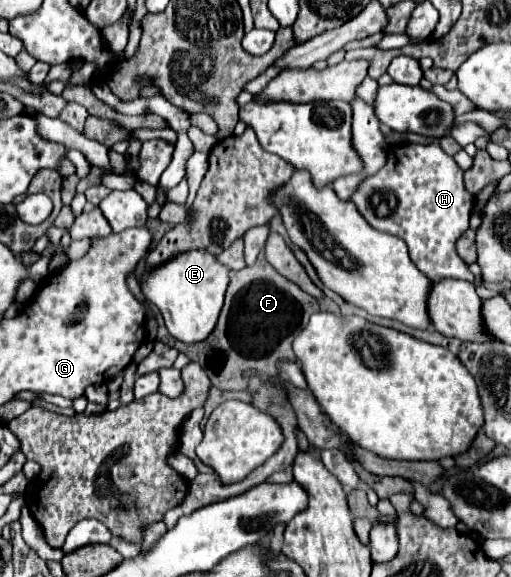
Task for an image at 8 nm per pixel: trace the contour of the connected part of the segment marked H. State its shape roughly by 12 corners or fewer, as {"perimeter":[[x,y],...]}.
{"perimeter":[[437,142],[389,148],[351,202],[429,280],[455,252],[475,198]]}

